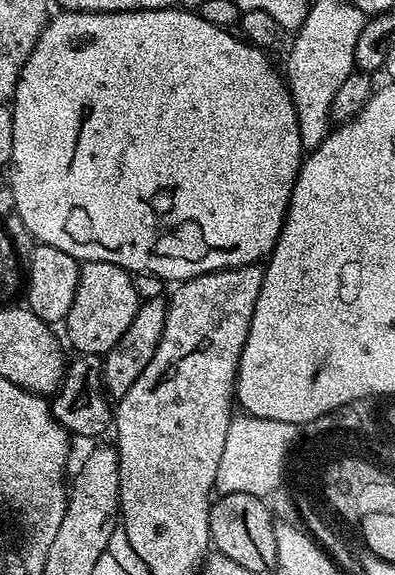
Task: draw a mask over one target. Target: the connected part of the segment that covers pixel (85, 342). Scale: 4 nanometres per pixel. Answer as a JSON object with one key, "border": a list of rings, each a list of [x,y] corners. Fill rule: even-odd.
{"border":[[[83,261],[78,266],[76,299],[72,299],[72,307],[64,322],[65,340],[70,340],[78,348],[79,354],[105,355],[109,349],[116,347],[116,343],[120,343],[124,331],[132,327],[132,319],[136,319],[139,304],[133,276],[128,270],[116,267],[116,263]]]}

